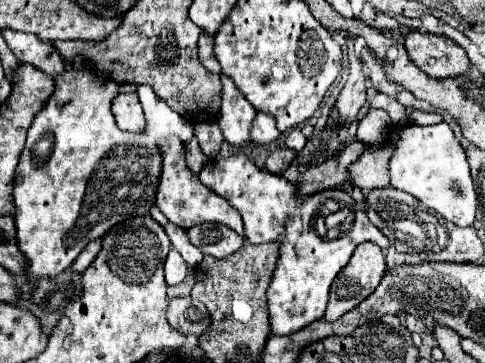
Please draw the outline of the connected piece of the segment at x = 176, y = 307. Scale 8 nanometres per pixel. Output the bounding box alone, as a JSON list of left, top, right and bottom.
[167,297,211,337]

